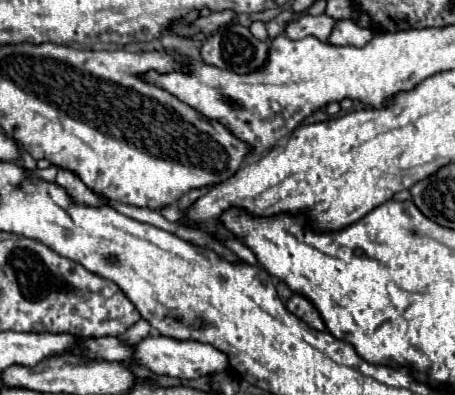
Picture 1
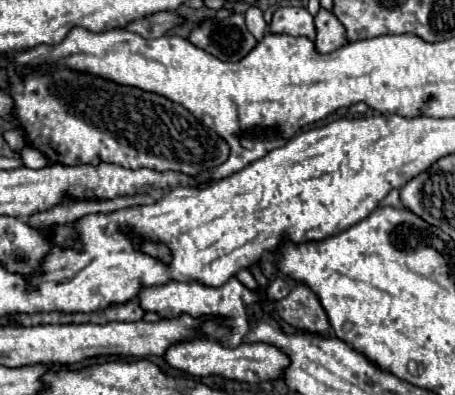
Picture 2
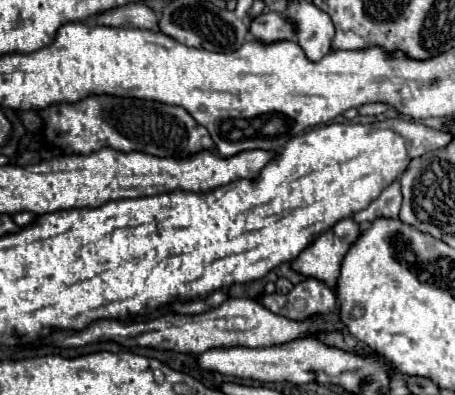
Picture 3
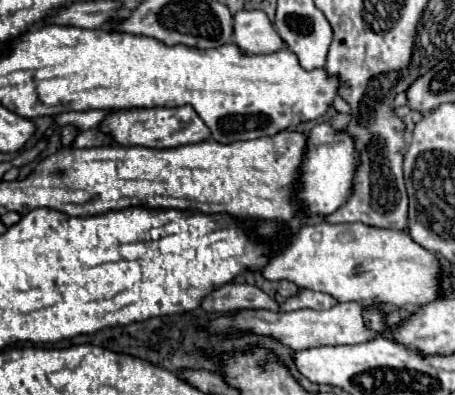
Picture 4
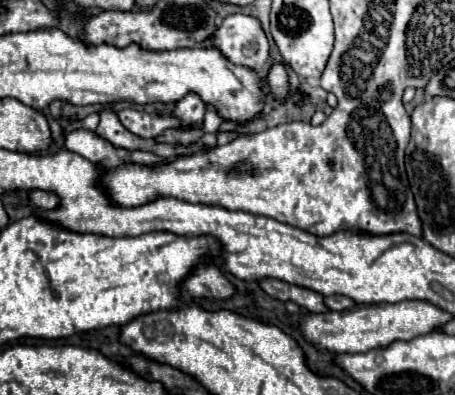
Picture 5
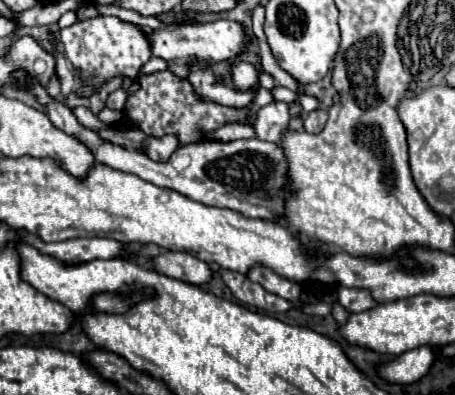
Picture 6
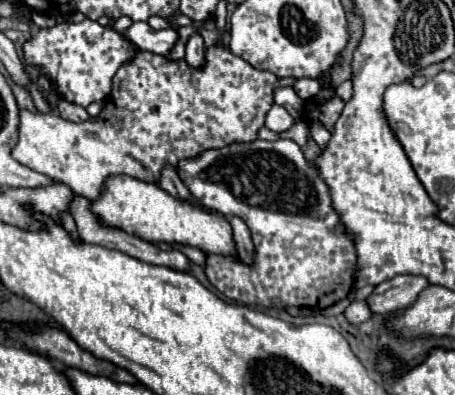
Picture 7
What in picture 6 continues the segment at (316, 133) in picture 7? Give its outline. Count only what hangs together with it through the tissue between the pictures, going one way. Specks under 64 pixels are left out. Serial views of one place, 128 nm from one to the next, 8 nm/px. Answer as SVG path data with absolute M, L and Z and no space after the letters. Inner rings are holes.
M312 110L306 120L304 120L304 130L306 132L320 132L320 128L324 126L328 114L324 110Z

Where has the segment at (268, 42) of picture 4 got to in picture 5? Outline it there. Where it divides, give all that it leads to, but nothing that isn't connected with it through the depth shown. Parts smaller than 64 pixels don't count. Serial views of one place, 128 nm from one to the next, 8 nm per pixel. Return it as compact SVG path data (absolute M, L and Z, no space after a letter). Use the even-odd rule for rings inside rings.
M232 14L222 20L212 44L224 52L228 60L240 66L264 72L270 60L270 44L262 24L254 16Z

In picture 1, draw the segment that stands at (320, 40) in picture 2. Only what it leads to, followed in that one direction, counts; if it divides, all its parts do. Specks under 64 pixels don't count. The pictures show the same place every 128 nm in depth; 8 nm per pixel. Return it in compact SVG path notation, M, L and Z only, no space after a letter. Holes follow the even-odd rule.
M340 20L328 42L330 44L336 44L336 46L366 46L370 40L374 38L374 30L372 28L362 28L362 26L356 26L352 20Z

